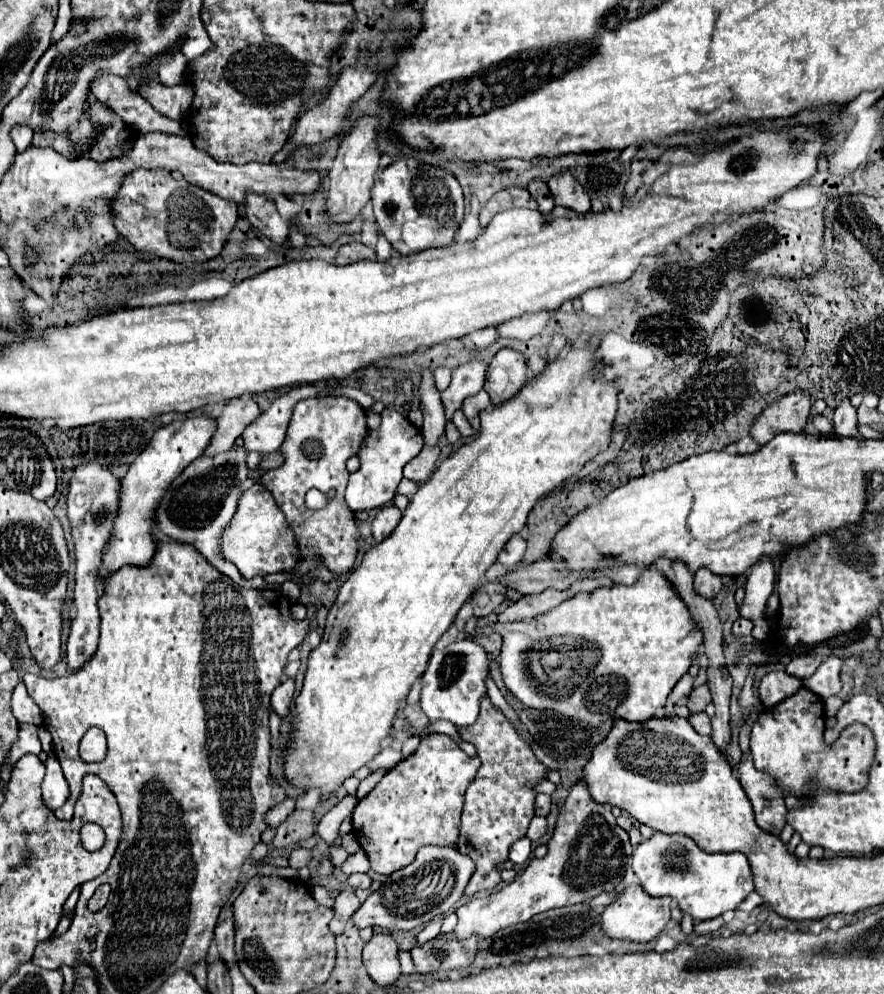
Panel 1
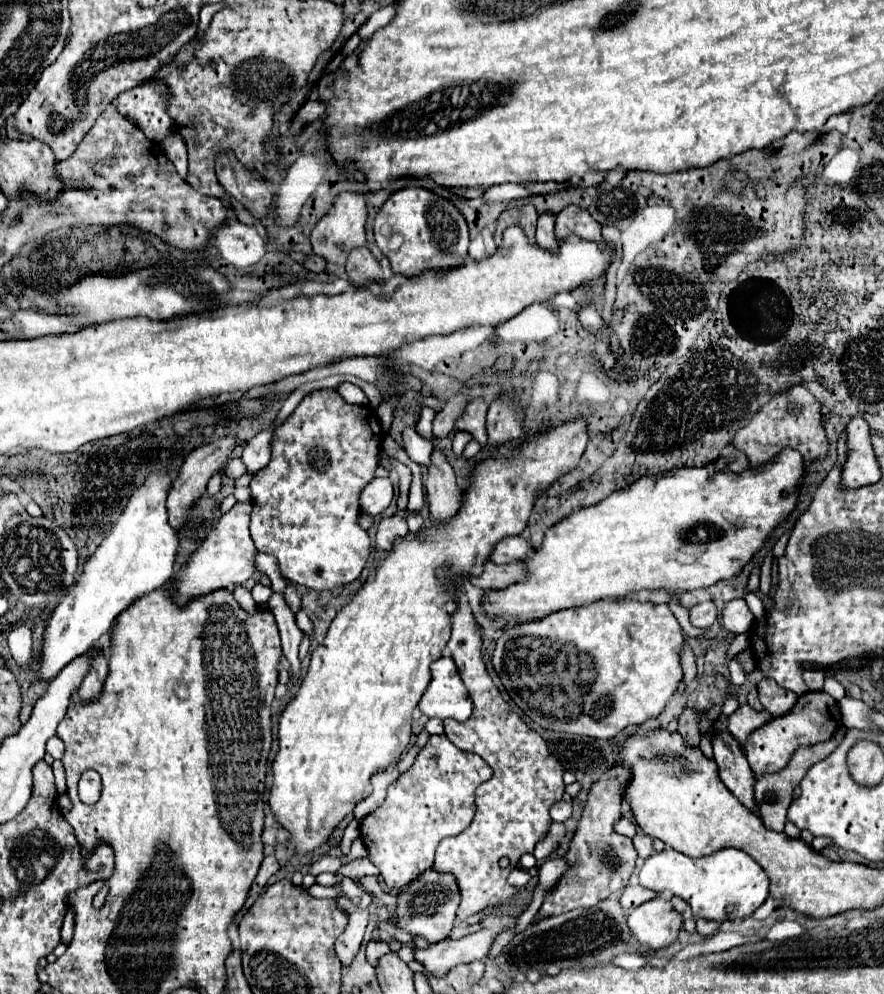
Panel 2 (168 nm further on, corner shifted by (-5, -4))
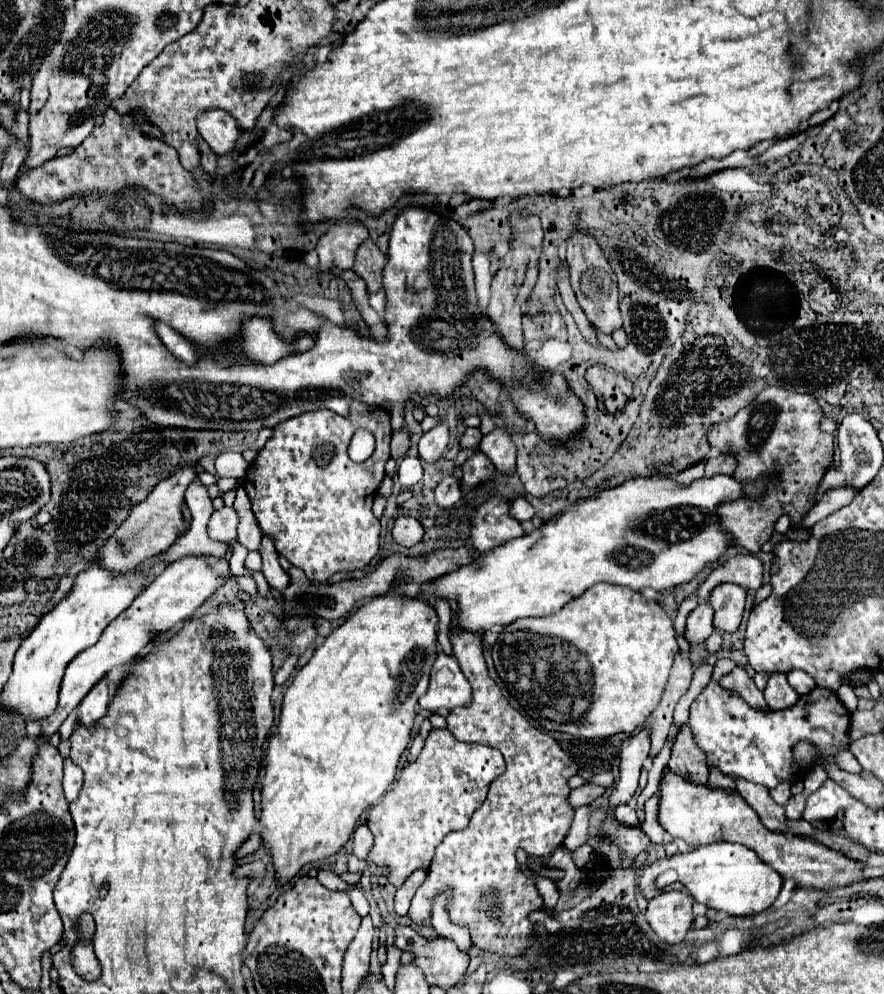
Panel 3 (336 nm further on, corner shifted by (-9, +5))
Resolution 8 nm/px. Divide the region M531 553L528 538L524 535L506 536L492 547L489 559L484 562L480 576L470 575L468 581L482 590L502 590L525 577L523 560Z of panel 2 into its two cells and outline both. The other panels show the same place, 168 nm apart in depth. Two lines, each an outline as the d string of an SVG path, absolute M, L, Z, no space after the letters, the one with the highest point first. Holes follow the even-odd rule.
M506 536L506 538L492 547L489 560L494 564L506 565L513 562L521 562L530 553L530 545L526 536Z
M488 559L484 562L480 576L470 575L467 579L482 590L502 590L502 588L521 581L524 577L523 561L499 565Z

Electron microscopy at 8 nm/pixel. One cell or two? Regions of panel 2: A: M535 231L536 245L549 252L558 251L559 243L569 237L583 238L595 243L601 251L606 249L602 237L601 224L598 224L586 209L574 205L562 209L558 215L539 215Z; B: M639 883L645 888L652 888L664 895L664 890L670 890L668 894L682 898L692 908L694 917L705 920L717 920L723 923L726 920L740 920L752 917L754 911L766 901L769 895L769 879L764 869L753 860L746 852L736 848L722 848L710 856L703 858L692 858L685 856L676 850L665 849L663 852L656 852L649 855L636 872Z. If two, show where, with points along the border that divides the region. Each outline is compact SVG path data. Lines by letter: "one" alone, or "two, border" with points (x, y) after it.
A: two, border (555, 216), (554, 236), (558, 243)
B: one

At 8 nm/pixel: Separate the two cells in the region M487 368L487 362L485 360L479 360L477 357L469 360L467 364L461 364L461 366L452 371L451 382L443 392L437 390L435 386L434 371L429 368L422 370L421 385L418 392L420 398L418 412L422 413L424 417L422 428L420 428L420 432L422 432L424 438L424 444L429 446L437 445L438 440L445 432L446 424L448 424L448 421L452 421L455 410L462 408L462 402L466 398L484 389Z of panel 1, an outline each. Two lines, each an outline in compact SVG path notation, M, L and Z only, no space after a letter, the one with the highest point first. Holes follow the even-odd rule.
M475 357L469 360L467 364L461 364L452 371L449 386L441 392L445 416L448 421L452 421L455 410L462 408L462 402L466 398L484 389L487 368L485 360L479 360Z
M427 368L422 370L421 385L419 386L420 406L424 422L420 432L424 438L424 444L434 446L444 434L448 418L445 416L445 406L442 402L441 392L435 386L434 371Z

